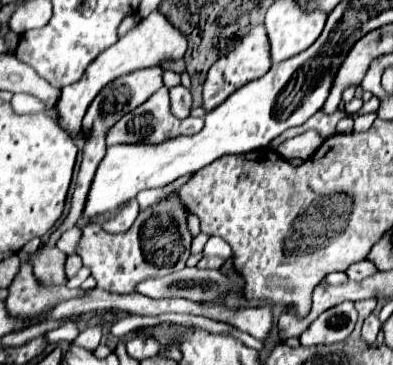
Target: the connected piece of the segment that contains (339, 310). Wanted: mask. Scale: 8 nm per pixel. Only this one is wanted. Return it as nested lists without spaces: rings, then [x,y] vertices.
[[[339,303],[337,307],[321,313],[303,333],[301,345],[331,345],[347,339],[355,327],[357,311],[353,303]]]

